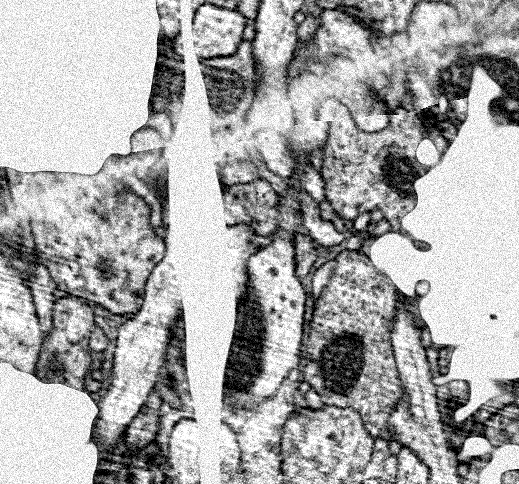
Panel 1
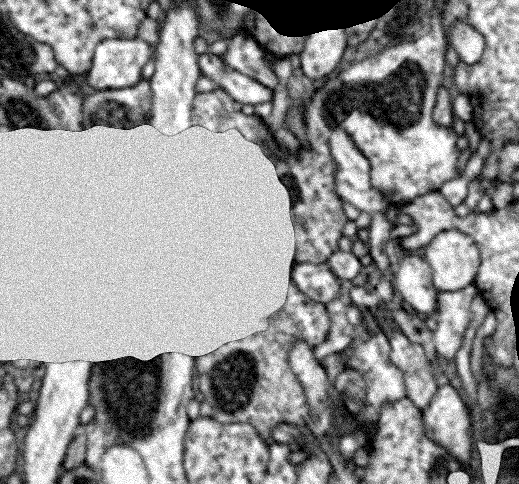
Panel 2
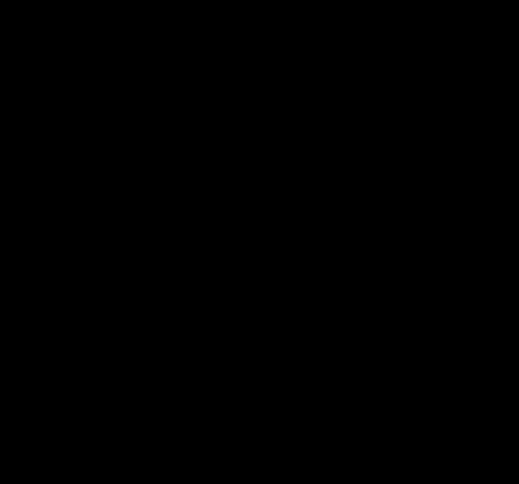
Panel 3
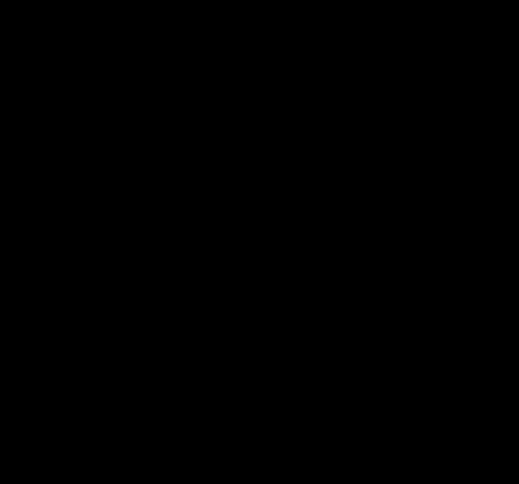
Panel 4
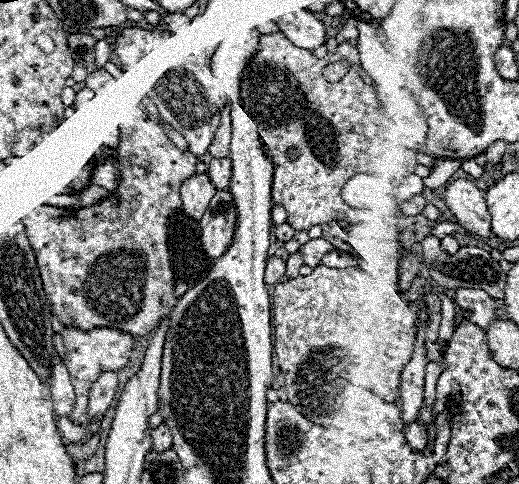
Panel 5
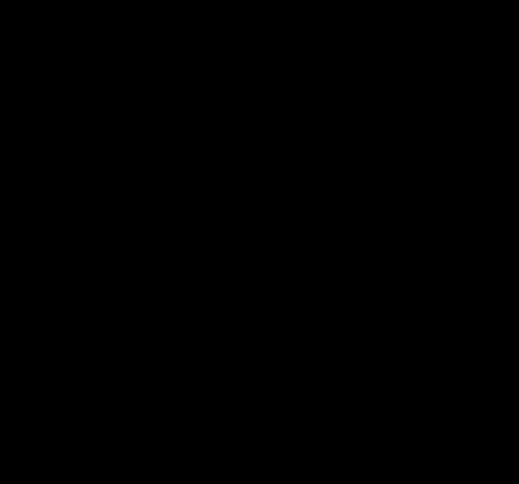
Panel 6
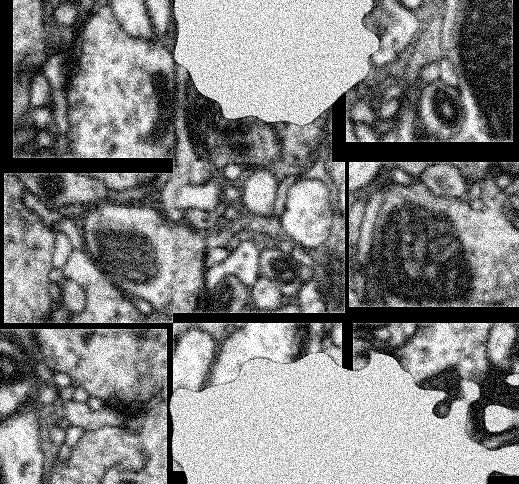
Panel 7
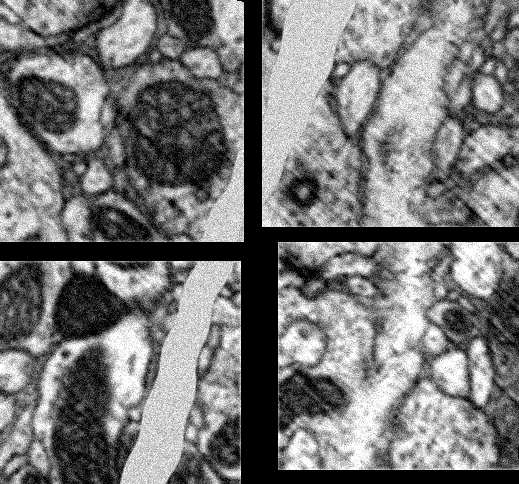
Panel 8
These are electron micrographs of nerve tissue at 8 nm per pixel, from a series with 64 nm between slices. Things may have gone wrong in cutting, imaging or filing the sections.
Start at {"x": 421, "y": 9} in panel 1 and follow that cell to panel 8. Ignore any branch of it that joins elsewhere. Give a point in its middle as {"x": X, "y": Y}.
{"x": 357, "y": 92}

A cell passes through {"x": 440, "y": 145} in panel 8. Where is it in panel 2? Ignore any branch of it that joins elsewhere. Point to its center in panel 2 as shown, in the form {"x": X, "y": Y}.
{"x": 442, "y": 115}

